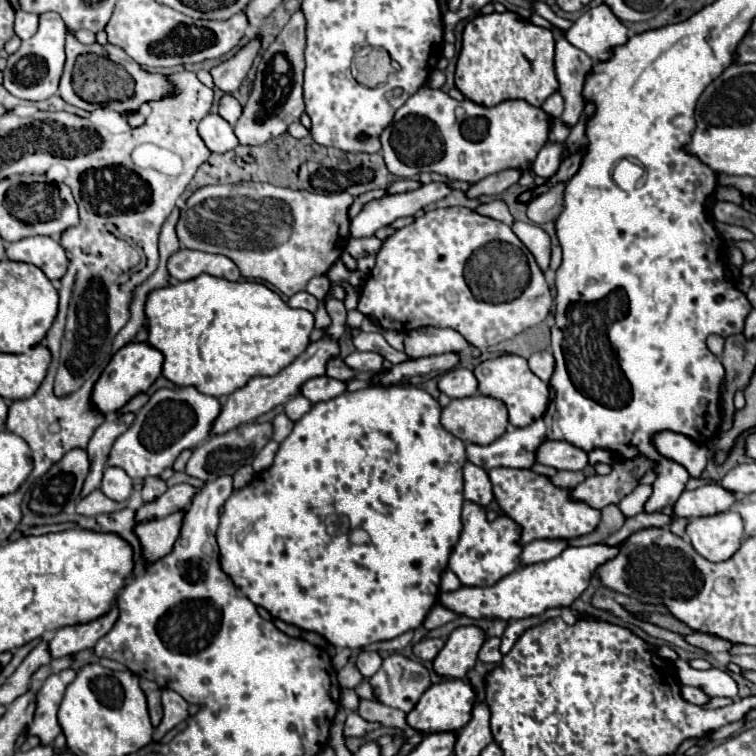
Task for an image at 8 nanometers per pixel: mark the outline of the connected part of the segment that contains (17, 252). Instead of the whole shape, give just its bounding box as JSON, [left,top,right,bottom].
[7,236,67,280]

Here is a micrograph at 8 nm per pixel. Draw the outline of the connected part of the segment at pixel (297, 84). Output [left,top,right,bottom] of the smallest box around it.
[235,10,305,146]

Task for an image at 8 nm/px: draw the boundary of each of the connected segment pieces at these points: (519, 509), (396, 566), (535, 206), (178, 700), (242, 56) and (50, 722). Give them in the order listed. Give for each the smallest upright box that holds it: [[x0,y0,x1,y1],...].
[[489,468,601,544],[215,386,467,650],[527,184,565,226],[153,688,189,740],[211,36,261,94],[25,668,77,744]]

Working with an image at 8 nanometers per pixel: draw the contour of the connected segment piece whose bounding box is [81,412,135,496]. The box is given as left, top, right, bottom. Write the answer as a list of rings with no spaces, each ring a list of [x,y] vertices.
[[[133,412],[117,414],[117,416],[109,418],[107,422],[103,422],[95,430],[95,434],[91,436],[89,446],[87,446],[87,456],[89,456],[91,468],[89,468],[89,474],[87,474],[87,480],[85,480],[85,486],[83,486],[81,496],[87,496],[95,488],[99,488],[103,470],[105,470],[105,464],[107,464],[109,450],[111,450],[113,442],[133,424],[133,420],[135,420],[135,414]]]

